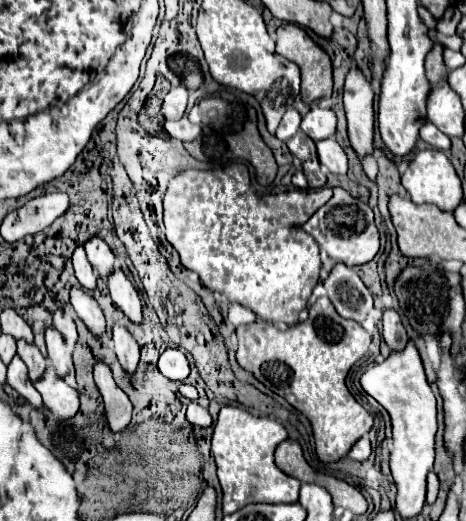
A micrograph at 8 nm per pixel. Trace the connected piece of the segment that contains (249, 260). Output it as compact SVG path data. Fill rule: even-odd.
M242 162L230 164L230 166L226 166L226 168L218 168L218 170L186 170L186 172L180 172L176 178L170 180L168 190L166 190L166 194L164 194L164 228L166 228L166 240L178 250L180 262L182 262L188 270L198 272L200 280L202 280L210 290L216 290L216 292L224 294L230 302L238 302L238 304L250 308L258 318L262 318L262 320L266 320L266 322L296 324L296 322L298 322L298 314L306 308L308 298L310 298L314 286L318 284L320 266L322 266L320 256L318 256L318 244L316 244L316 240L314 240L308 232L304 232L300 226L302 226L320 206L324 206L330 198L332 198L332 188L328 188L328 186L324 186L324 188L320 188L320 190L288 190L288 192L282 192L282 194L257 196L250 190L250 174L248 174L246 164L242 164Z

